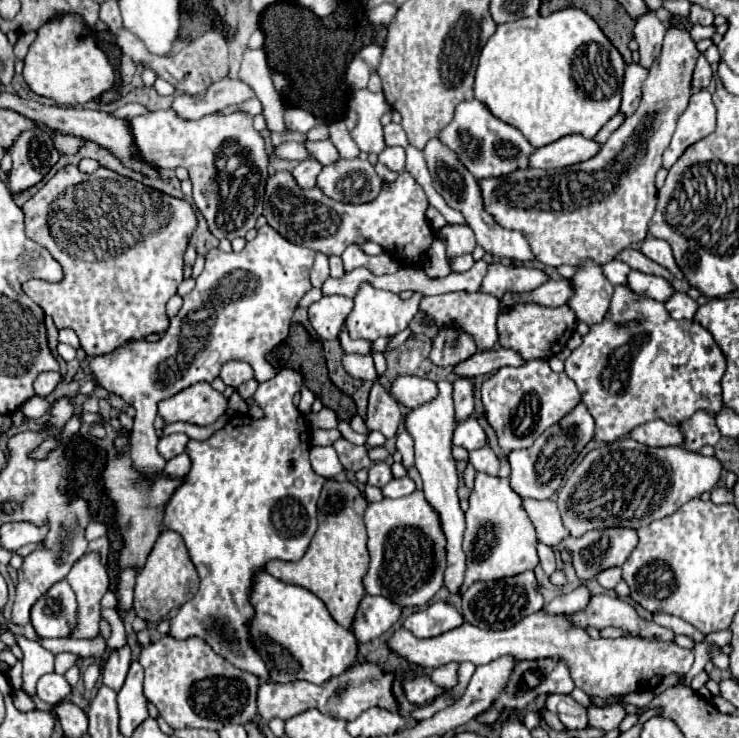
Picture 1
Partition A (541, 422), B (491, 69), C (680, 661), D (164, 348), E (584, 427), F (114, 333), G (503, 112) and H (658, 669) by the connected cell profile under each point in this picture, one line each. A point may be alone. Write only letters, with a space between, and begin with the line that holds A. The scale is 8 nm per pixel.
A
B G
C H
D
E
F

